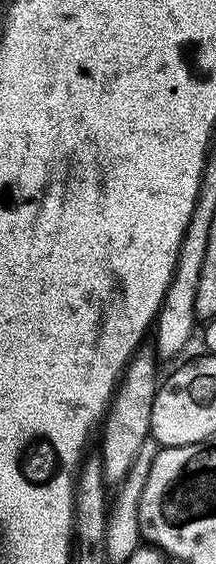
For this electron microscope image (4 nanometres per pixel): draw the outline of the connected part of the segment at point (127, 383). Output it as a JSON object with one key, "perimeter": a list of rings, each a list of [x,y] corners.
{"perimeter":[[[146,351],[138,352],[137,356],[134,357],[132,361],[130,361],[128,369],[125,370],[125,376],[121,378],[121,383],[117,390],[117,396],[113,399],[113,408],[110,409],[108,418],[103,425],[103,433],[105,429],[105,442],[103,442],[101,445],[101,452],[99,452],[99,458],[105,466],[105,483],[106,486],[109,487],[113,487],[113,485],[114,487],[120,487],[125,484],[127,475],[131,475],[131,467],[135,467],[135,459],[139,459],[139,451],[143,451],[143,443],[147,443],[151,440],[150,433],[152,431],[152,411],[154,410],[155,399],[159,388],[159,379],[157,381],[157,365],[159,366],[159,361],[152,352],[149,352],[150,354],[145,352]]]}

